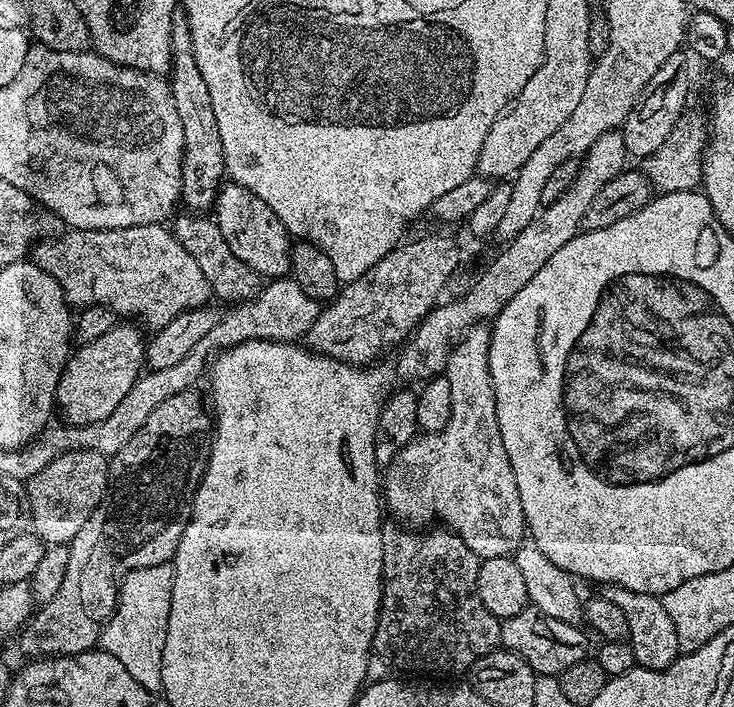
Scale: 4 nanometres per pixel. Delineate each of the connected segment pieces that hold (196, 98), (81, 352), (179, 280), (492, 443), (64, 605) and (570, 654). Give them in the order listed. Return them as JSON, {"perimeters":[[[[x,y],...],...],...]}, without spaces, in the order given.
{"perimeters":[[[[182,10],[172,15],[170,22],[170,42],[172,43],[172,71],[170,87],[174,98],[174,108],[182,121],[182,138],[184,139],[184,157],[182,158],[182,186],[180,194],[183,203],[193,213],[204,214],[216,203],[216,196],[226,180],[222,134],[218,131],[218,118],[214,114],[214,102],[210,102],[210,90],[198,70],[194,58],[190,22]]],[[[116,323],[110,330],[106,330],[106,334],[102,334],[102,338],[79,345],[69,355],[56,391],[59,415],[61,412],[68,419],[65,421],[69,425],[102,422],[102,418],[111,414],[114,406],[126,398],[126,393],[142,374],[145,364],[145,333],[135,323]]],[[[164,224],[68,230],[57,240],[44,240],[36,245],[30,253],[30,259],[43,272],[50,273],[54,282],[58,282],[69,305],[77,309],[89,308],[91,304],[106,306],[111,308],[117,317],[131,318],[148,330],[166,326],[170,318],[178,318],[178,314],[186,310],[203,308],[209,303],[208,298],[210,299],[206,275],[202,274],[201,267],[189,250],[182,246],[174,232]]],[[[477,326],[452,347],[446,369],[452,409],[446,430],[417,435],[382,472],[382,500],[397,521],[408,526],[439,522],[460,536],[481,560],[512,556],[526,540],[514,466],[506,458],[502,430],[498,430],[488,357],[491,337],[487,327]]],[[[196,390],[174,394],[174,398],[166,398],[162,406],[155,408],[154,414],[142,422],[142,430],[138,430],[138,434],[134,434],[118,454],[110,457],[108,489],[94,514],[90,514],[90,522],[74,534],[68,545],[70,563],[66,565],[62,587],[54,598],[43,601],[35,609],[34,615],[18,633],[20,648],[28,658],[73,656],[93,651],[99,645],[108,619],[114,614],[126,574],[146,566],[169,563],[175,557],[178,542],[192,518],[192,499],[208,465],[213,428],[213,417]]],[[[529,606],[502,621],[500,643],[507,651],[518,654],[518,658],[529,664],[533,672],[559,678],[574,666],[574,662],[582,662],[589,655],[588,640],[583,631],[583,627],[558,622],[558,618],[550,618],[550,614],[542,614],[542,610]]]]}

